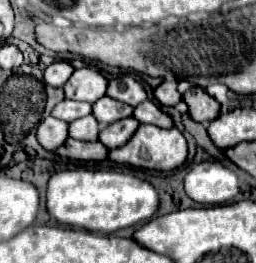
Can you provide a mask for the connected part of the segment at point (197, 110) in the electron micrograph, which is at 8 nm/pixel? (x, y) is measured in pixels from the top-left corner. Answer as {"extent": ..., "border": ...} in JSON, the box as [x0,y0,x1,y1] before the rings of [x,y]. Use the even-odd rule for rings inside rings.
{"extent":[183,86,219,122],"border":[[[199,86],[187,90],[183,94],[183,100],[189,106],[189,116],[195,122],[205,122],[205,120],[215,120],[219,116],[219,102],[209,96],[207,92],[203,92]]]}

